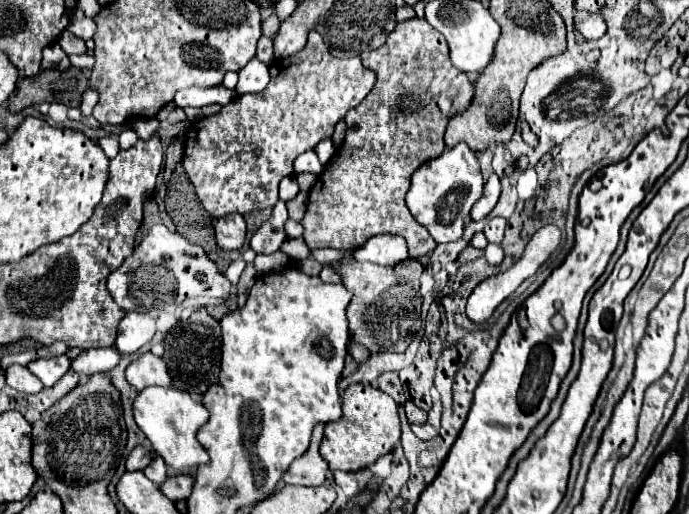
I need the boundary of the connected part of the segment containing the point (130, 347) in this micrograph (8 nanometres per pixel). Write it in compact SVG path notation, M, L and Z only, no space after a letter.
M128 312L118 326L118 338L116 338L116 348L122 354L132 354L138 352L144 344L152 340L156 332L156 324L148 314L138 314L138 312Z

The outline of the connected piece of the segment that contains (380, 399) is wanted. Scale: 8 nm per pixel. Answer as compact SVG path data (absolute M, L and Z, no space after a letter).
M352 384L342 396L342 418L334 424L326 424L320 444L320 456L328 462L330 470L352 472L368 468L380 456L390 452L400 442L400 416L396 402L382 390L370 384Z

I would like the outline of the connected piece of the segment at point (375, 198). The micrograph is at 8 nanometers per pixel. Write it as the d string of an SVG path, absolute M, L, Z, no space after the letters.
M412 18L406 22L396 24L392 34L388 36L386 44L362 54L362 62L368 70L376 74L376 84L372 92L364 98L364 102L352 108L346 114L346 138L330 158L326 170L318 176L318 182L310 190L308 208L302 218L304 226L304 240L314 248L336 248L336 250L358 250L366 244L368 238L376 234L392 234L402 236L408 242L408 258L426 258L434 248L436 242L420 226L410 210L406 208L404 196L410 188L412 174L430 158L436 158L444 152L444 132L448 120L456 114L468 110L474 98L474 84L468 76L456 70L448 58L448 44L444 36L434 30L426 20Z

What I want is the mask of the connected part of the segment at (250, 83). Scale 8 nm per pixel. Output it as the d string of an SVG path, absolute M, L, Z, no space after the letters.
M252 58L240 72L238 72L240 80L236 86L236 94L254 94L266 88L268 80L270 80L270 72L268 66L262 64L258 58Z

